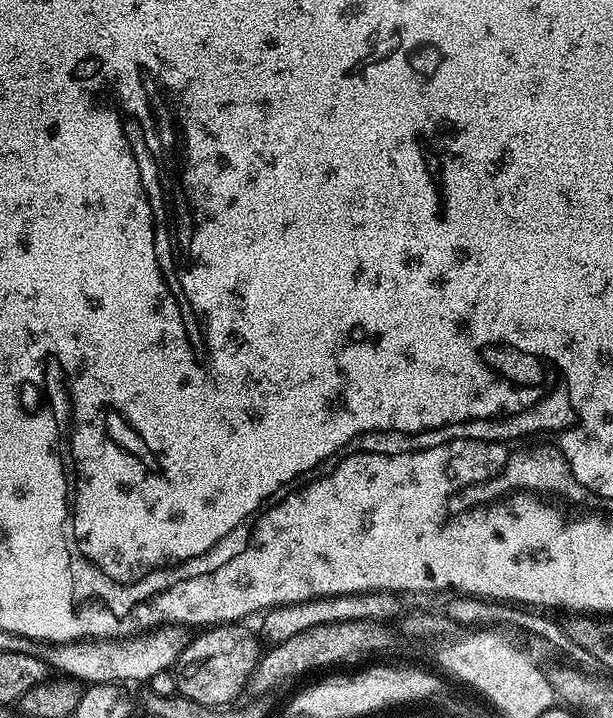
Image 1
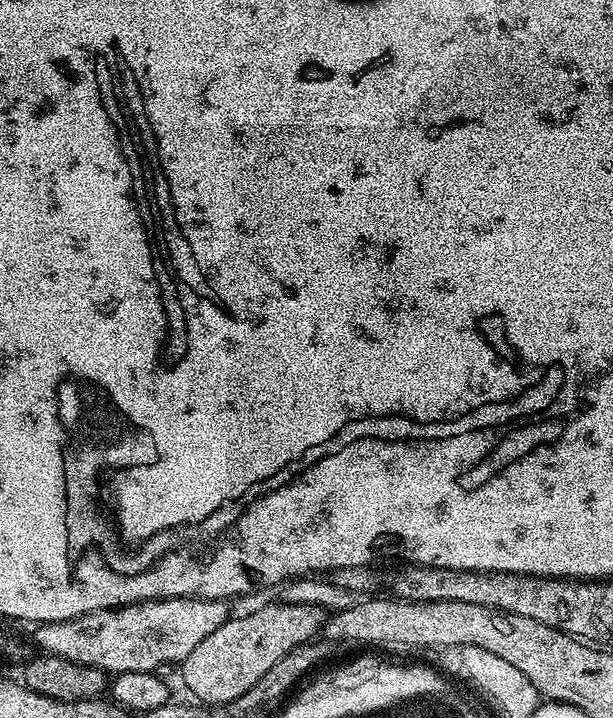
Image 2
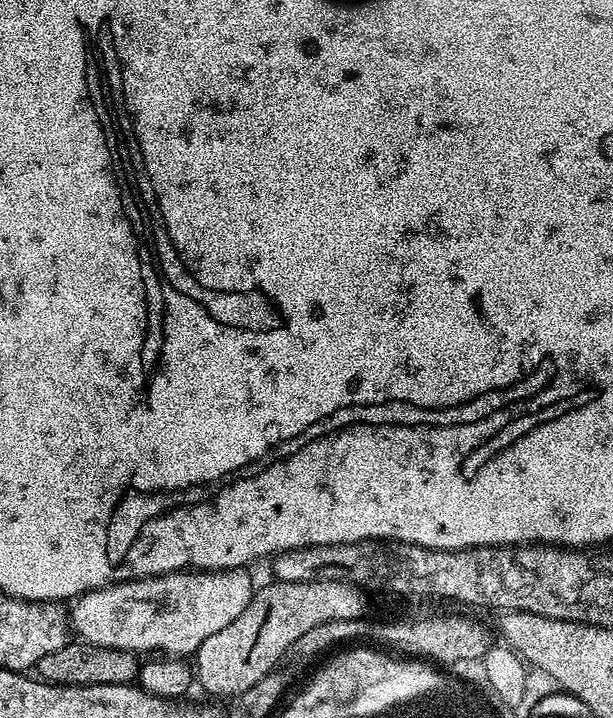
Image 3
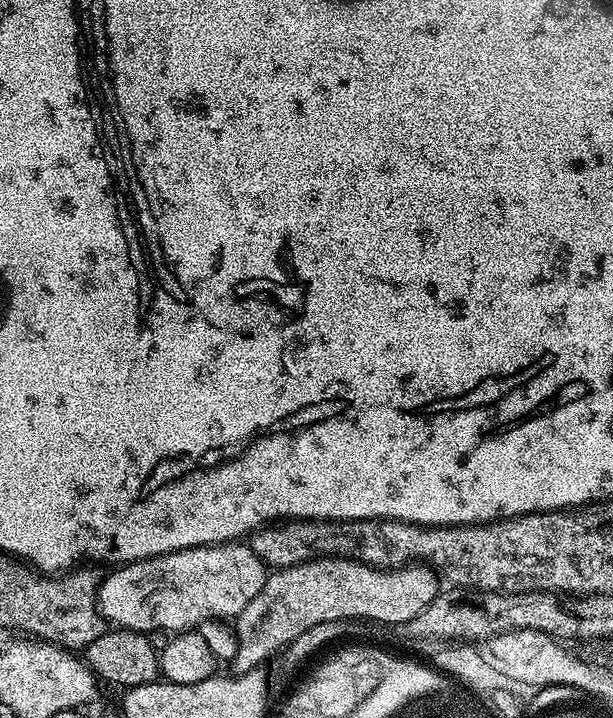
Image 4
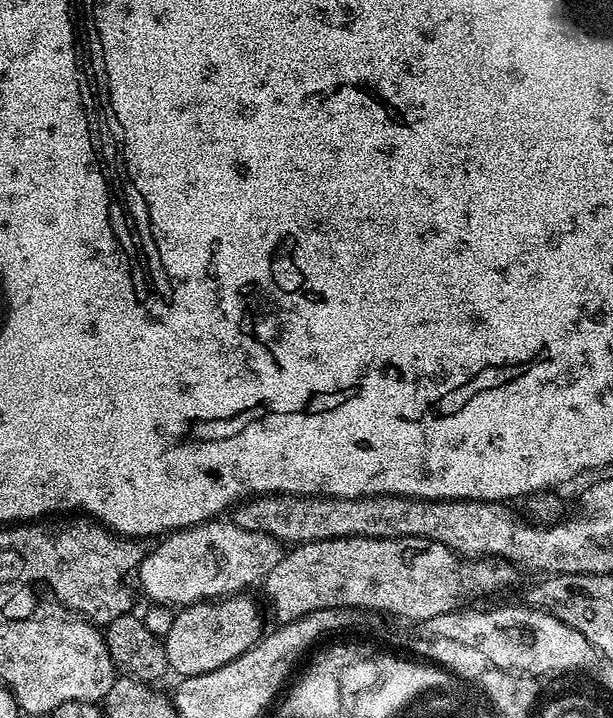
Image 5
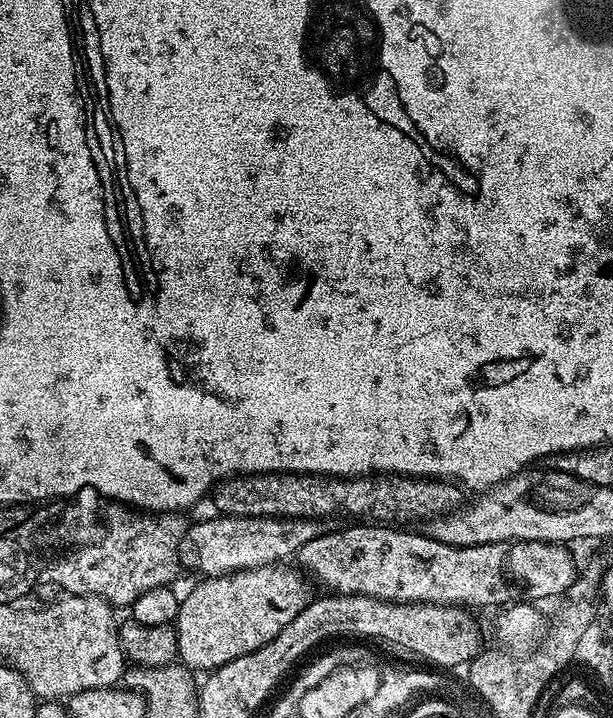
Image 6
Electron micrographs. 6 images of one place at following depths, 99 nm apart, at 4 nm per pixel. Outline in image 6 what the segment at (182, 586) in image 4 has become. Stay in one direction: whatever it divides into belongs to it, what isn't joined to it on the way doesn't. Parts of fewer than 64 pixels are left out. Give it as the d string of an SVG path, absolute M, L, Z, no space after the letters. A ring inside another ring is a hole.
M213 515L213 520L204 520L201 524L193 523L188 529L186 543L182 548L182 560L192 568L204 572L205 577L224 576L227 572L240 572L243 568L257 568L266 564L287 561L287 556L295 557L306 542L318 538L329 531L330 524L324 518L306 516L226 516Z

